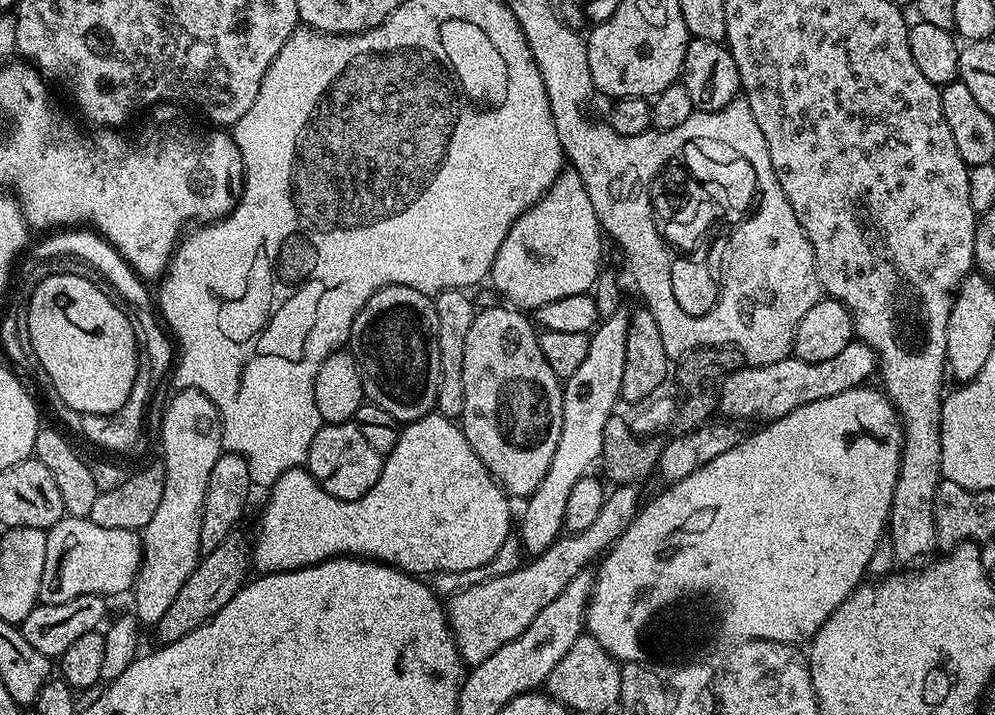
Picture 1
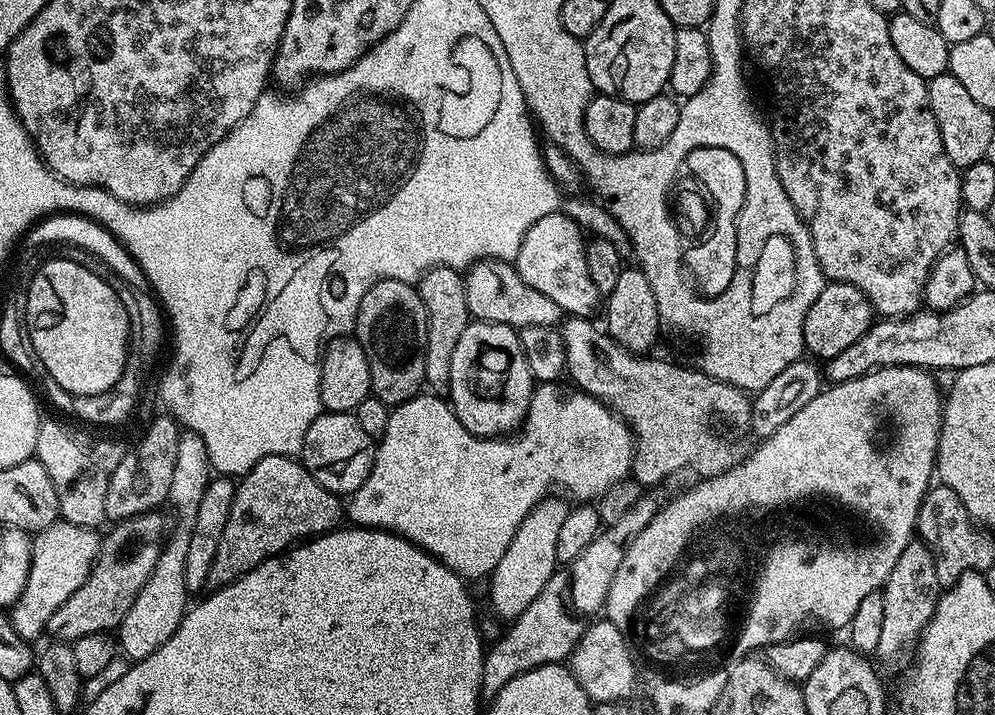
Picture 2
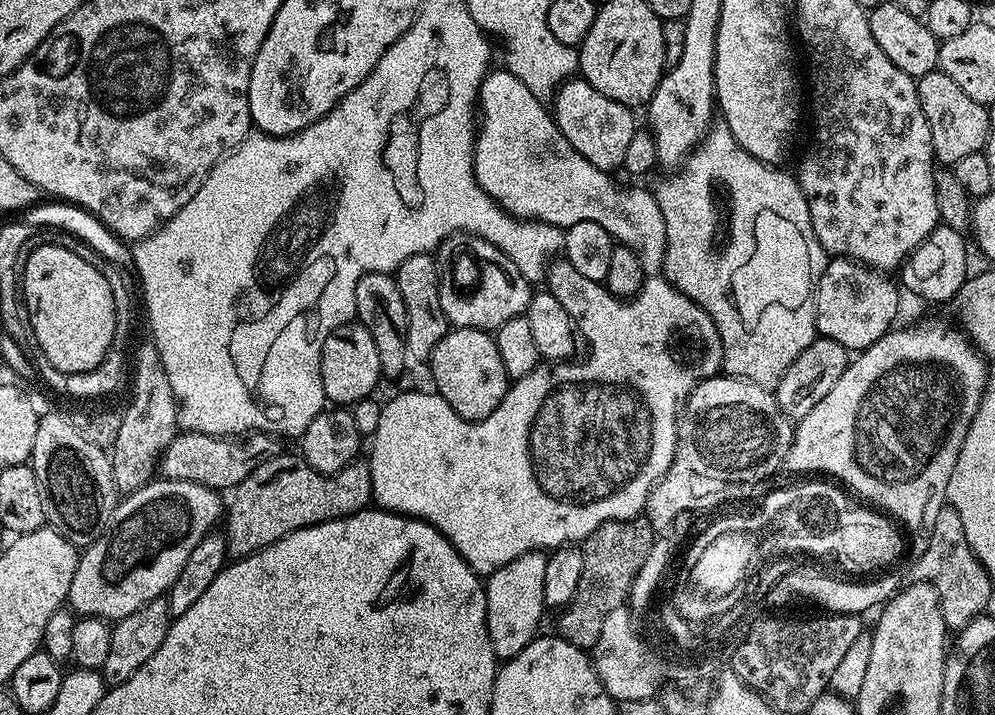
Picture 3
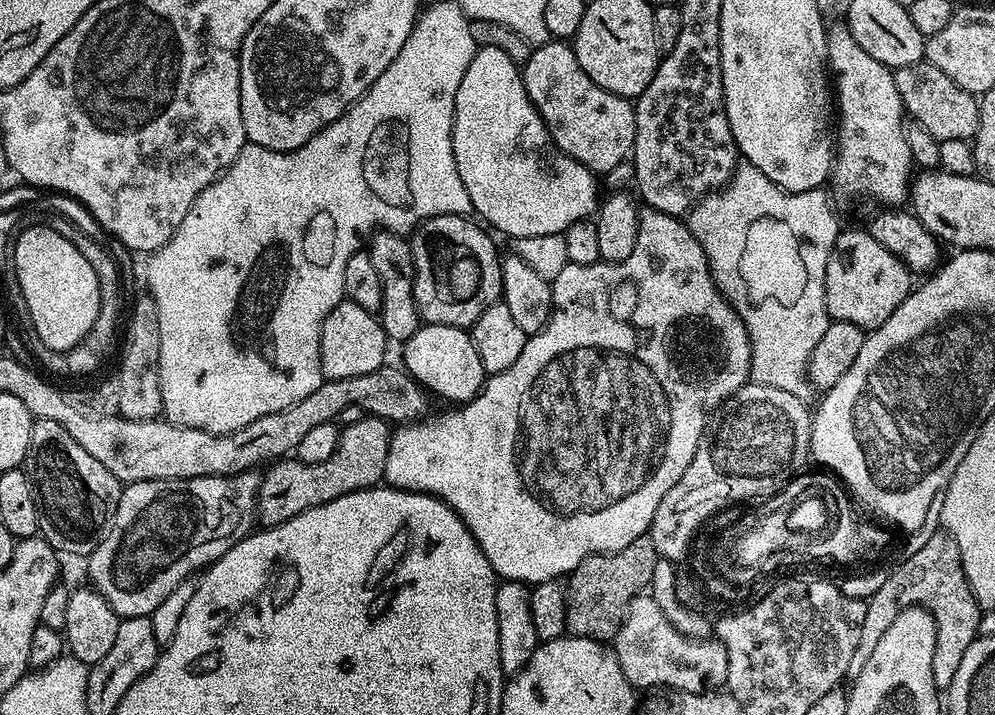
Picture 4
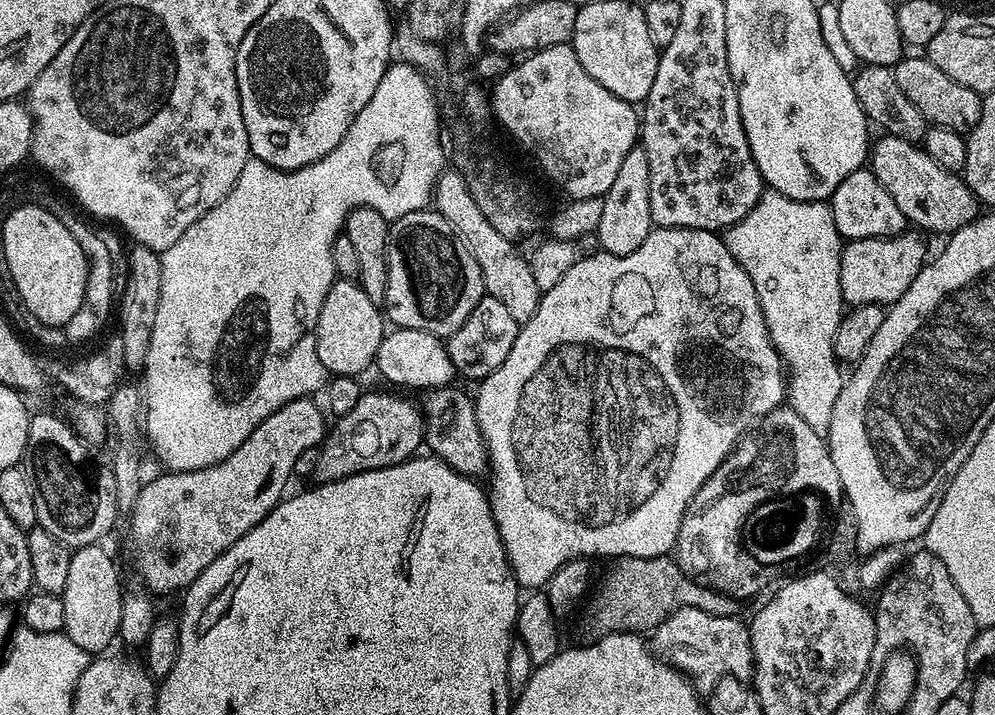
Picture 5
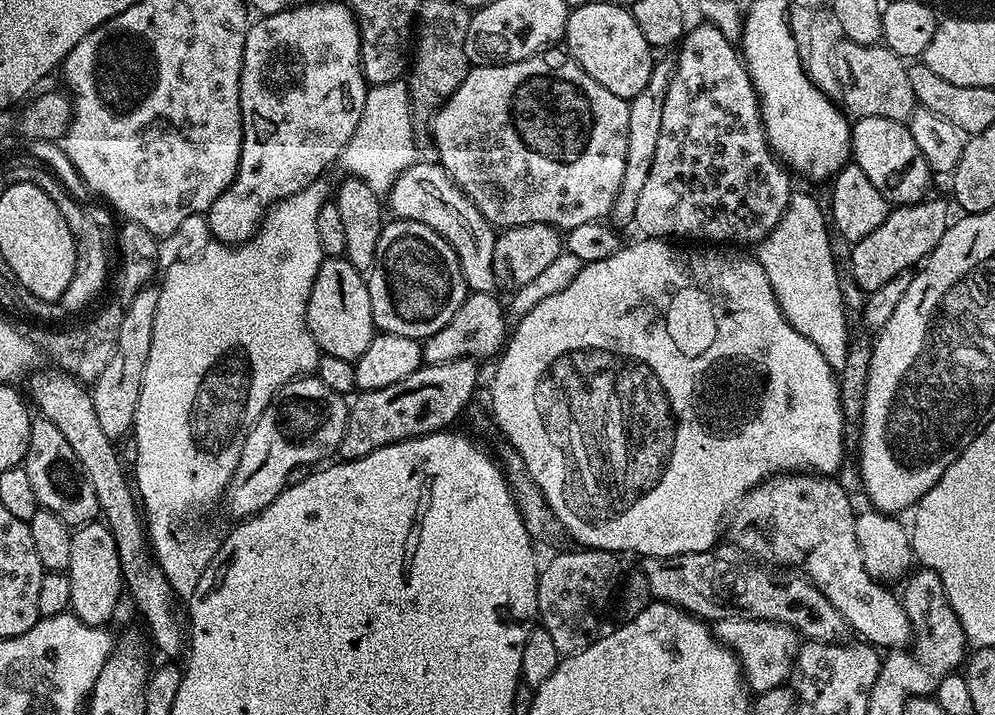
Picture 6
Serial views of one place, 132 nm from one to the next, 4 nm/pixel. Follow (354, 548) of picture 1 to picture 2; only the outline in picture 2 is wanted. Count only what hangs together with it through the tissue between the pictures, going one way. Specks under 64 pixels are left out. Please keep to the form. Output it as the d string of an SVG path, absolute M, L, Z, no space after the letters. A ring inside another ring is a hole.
M540 382L535 385L530 398L526 423L522 430L517 431L511 438L485 438L470 434L470 430L466 430L466 426L458 422L458 418L452 412L451 403L436 394L421 394L395 405L391 409L392 417L386 426L386 434L379 437L375 445L375 460L369 476L347 501L347 519L361 528L381 528L384 532L395 532L397 536L406 538L411 544L419 546L422 551L430 553L435 560L442 561L449 570L458 573L465 581L473 582L472 580L478 579L479 576L491 577L498 562L502 562L502 554L506 554L510 542L514 542L514 534L518 534L518 526L522 526L522 520L526 518L526 514L530 514L534 506L538 506L543 500L549 499L551 492L548 491L551 488L557 488L560 491L557 493L567 494L576 502L596 502L606 494L606 490L610 490L618 482L629 479L633 471L636 449L632 429L615 415L608 405L597 400L595 396L589 396L588 393L572 386L563 388L562 385L563 383L560 382Z

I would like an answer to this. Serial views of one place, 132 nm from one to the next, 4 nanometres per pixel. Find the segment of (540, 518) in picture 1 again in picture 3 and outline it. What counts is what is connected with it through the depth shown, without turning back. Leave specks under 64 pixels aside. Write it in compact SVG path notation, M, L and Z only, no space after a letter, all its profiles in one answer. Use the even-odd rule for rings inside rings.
M543 551L527 552L502 566L487 577L484 584L486 594L486 626L490 642L494 646L497 661L512 660L541 631L540 619L546 613L544 587L546 586L547 555Z

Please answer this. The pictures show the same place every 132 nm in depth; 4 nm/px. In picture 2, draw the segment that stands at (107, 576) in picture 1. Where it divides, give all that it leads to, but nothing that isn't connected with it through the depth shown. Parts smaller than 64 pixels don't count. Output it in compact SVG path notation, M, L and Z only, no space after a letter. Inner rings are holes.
M63 519L51 524L49 528L43 528L41 532L35 533L32 542L30 576L26 578L26 588L22 590L18 602L10 609L12 628L23 640L36 642L40 635L43 637L54 610L58 610L58 606L62 606L62 602L66 602L66 598L70 598L70 594L74 594L74 590L78 590L78 586L82 586L82 582L86 582L86 578L100 554L101 537L95 536L96 534L93 529L83 528Z

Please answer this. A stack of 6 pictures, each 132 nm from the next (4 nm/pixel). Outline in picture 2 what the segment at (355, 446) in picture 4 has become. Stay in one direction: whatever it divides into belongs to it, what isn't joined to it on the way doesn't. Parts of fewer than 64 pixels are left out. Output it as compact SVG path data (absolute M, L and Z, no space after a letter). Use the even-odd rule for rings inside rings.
M290 456L262 458L262 462L255 464L245 476L239 477L236 484L230 518L226 518L207 587L215 590L233 584L263 560L288 551L305 538L323 536L325 532L333 531L345 516L346 508L341 497L320 485L299 459Z

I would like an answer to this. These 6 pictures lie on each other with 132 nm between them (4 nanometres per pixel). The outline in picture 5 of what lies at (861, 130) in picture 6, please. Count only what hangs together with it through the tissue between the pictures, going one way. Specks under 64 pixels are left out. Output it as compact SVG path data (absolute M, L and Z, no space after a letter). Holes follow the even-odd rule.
M887 134L881 137L877 144L875 141L871 145L870 167L878 182L882 182L886 194L894 198L894 206L902 210L909 225L925 233L951 234L976 219L978 201L963 178L950 170L942 170L942 166L938 166L938 162L934 162L920 144L911 144L906 142L906 138Z

